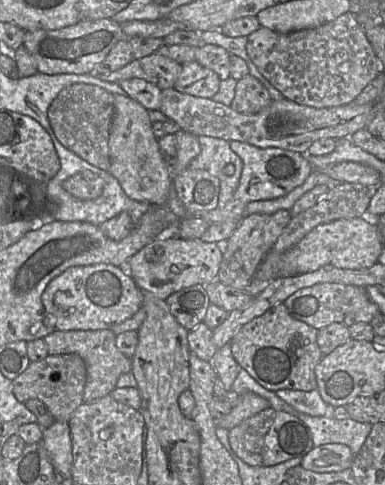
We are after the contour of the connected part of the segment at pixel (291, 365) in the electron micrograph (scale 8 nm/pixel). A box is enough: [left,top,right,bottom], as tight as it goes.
[230,303,323,392]

